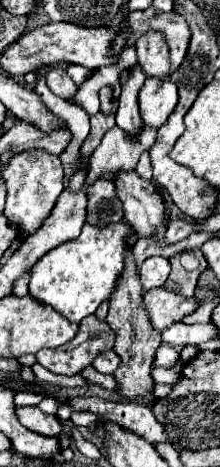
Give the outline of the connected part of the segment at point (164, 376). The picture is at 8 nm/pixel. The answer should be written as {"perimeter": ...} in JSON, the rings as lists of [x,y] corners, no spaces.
{"perimeter":[[[155,367],[152,370],[152,377],[155,384],[170,384],[171,386],[180,379],[180,376],[177,373],[158,367]]]}

